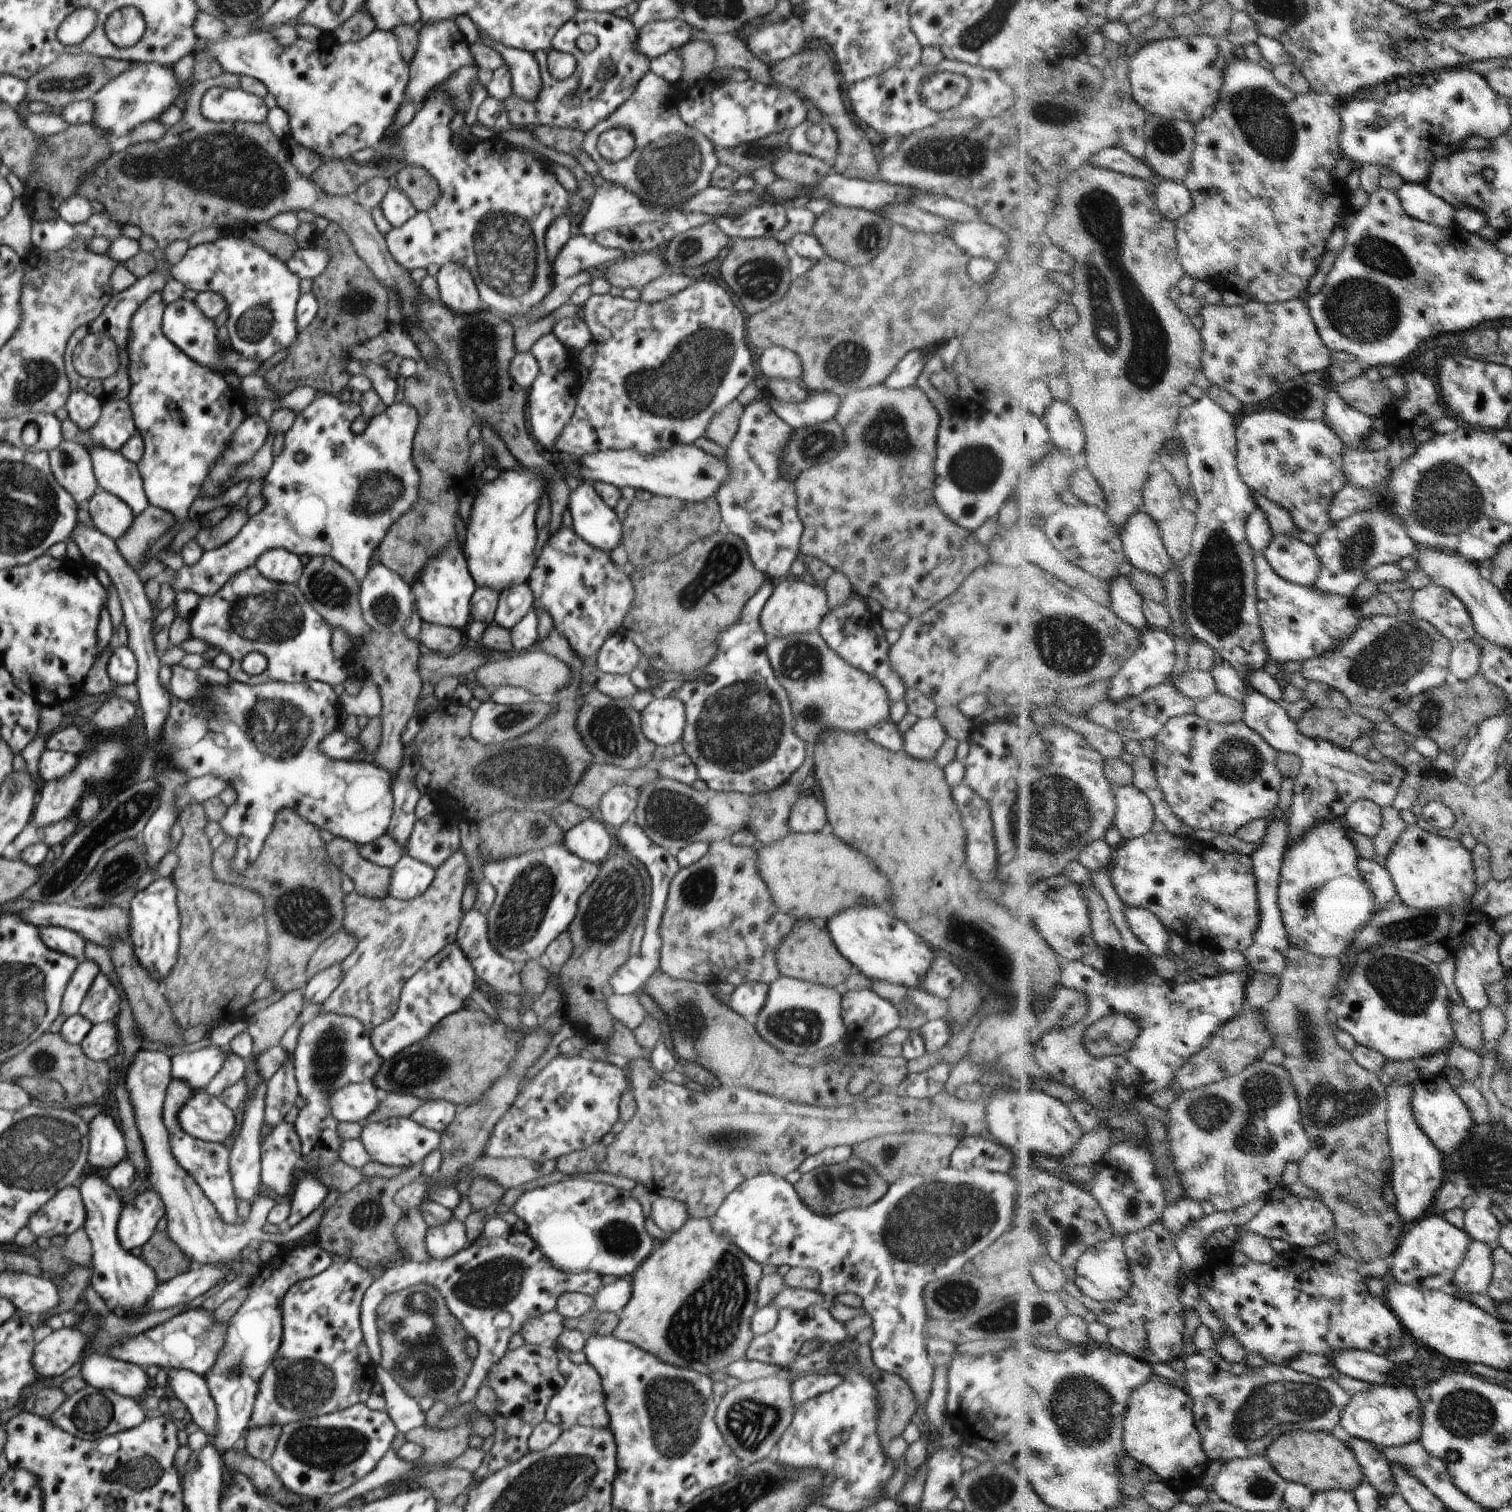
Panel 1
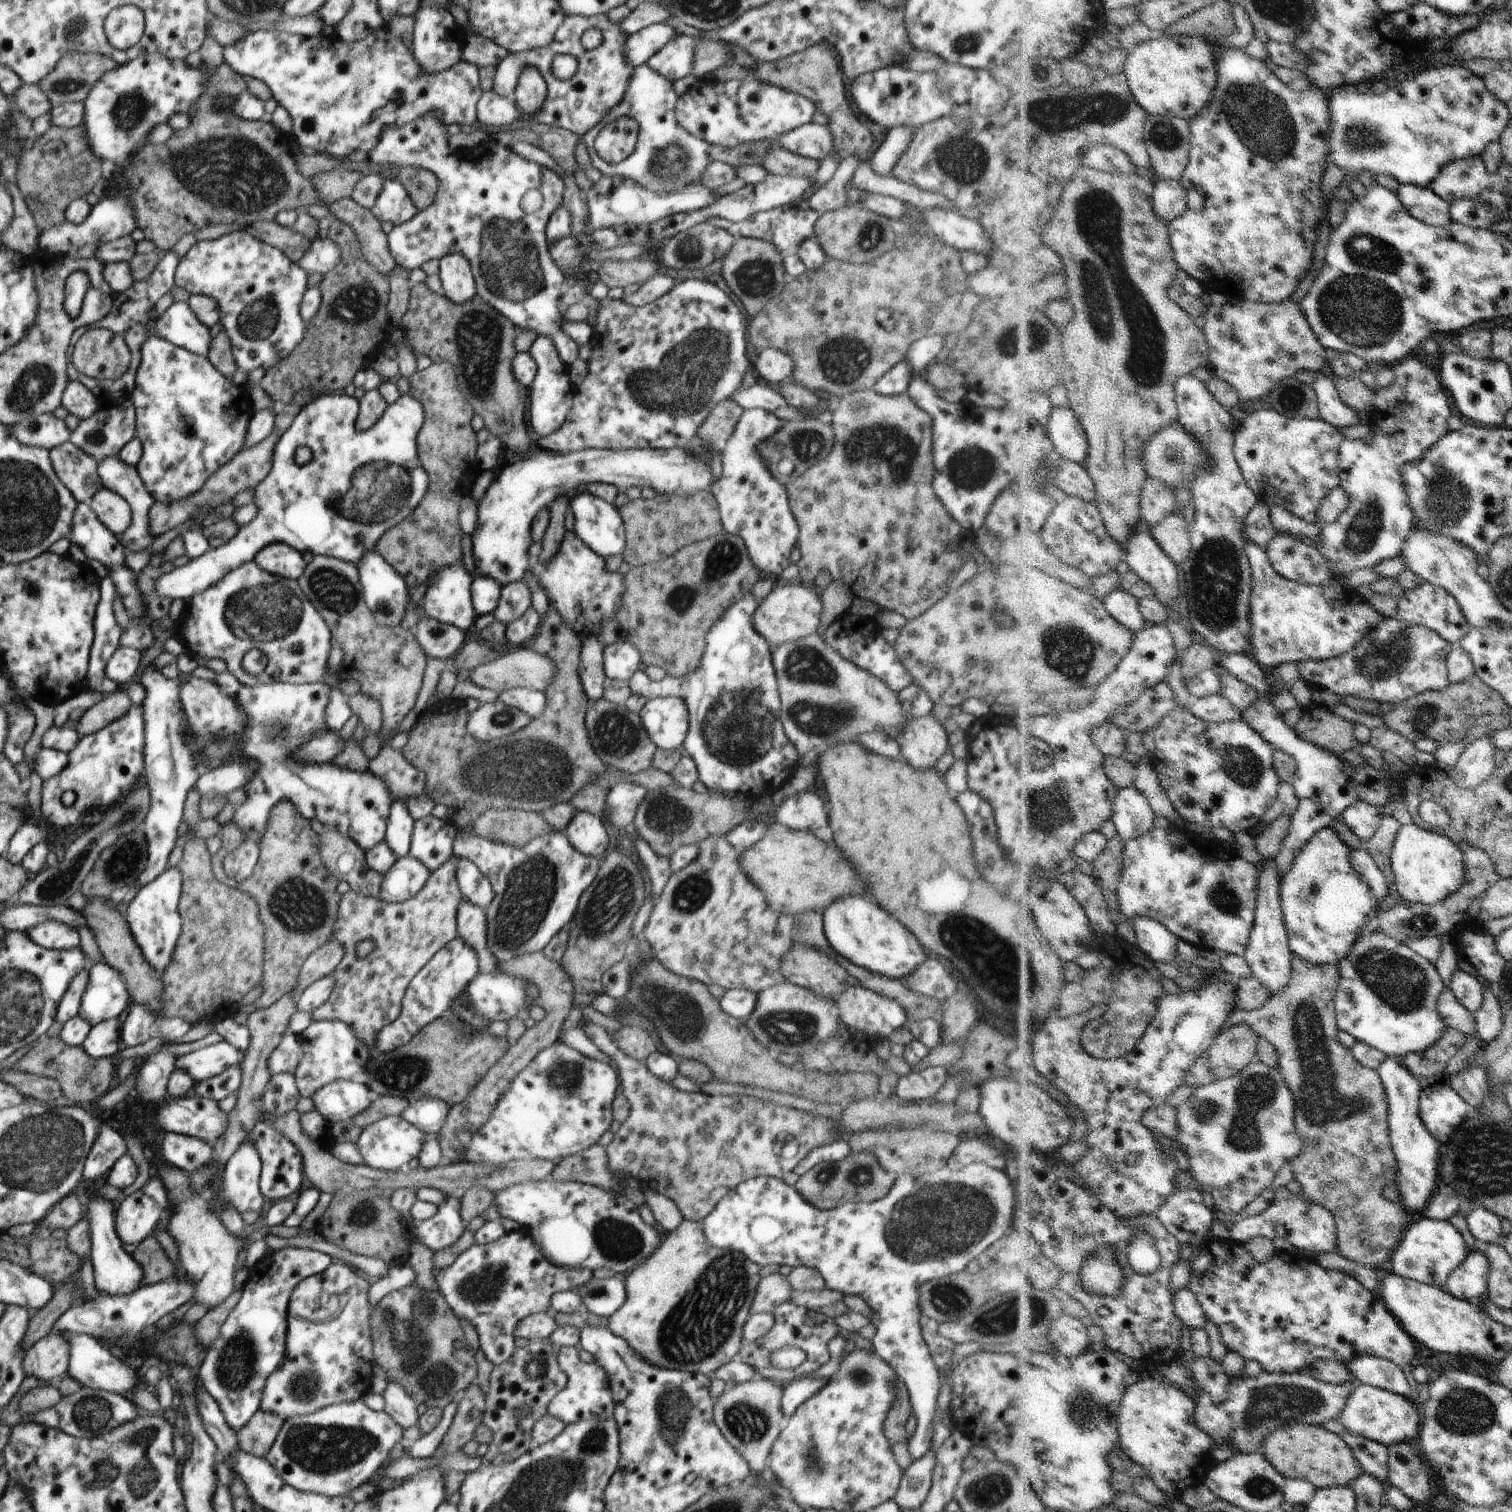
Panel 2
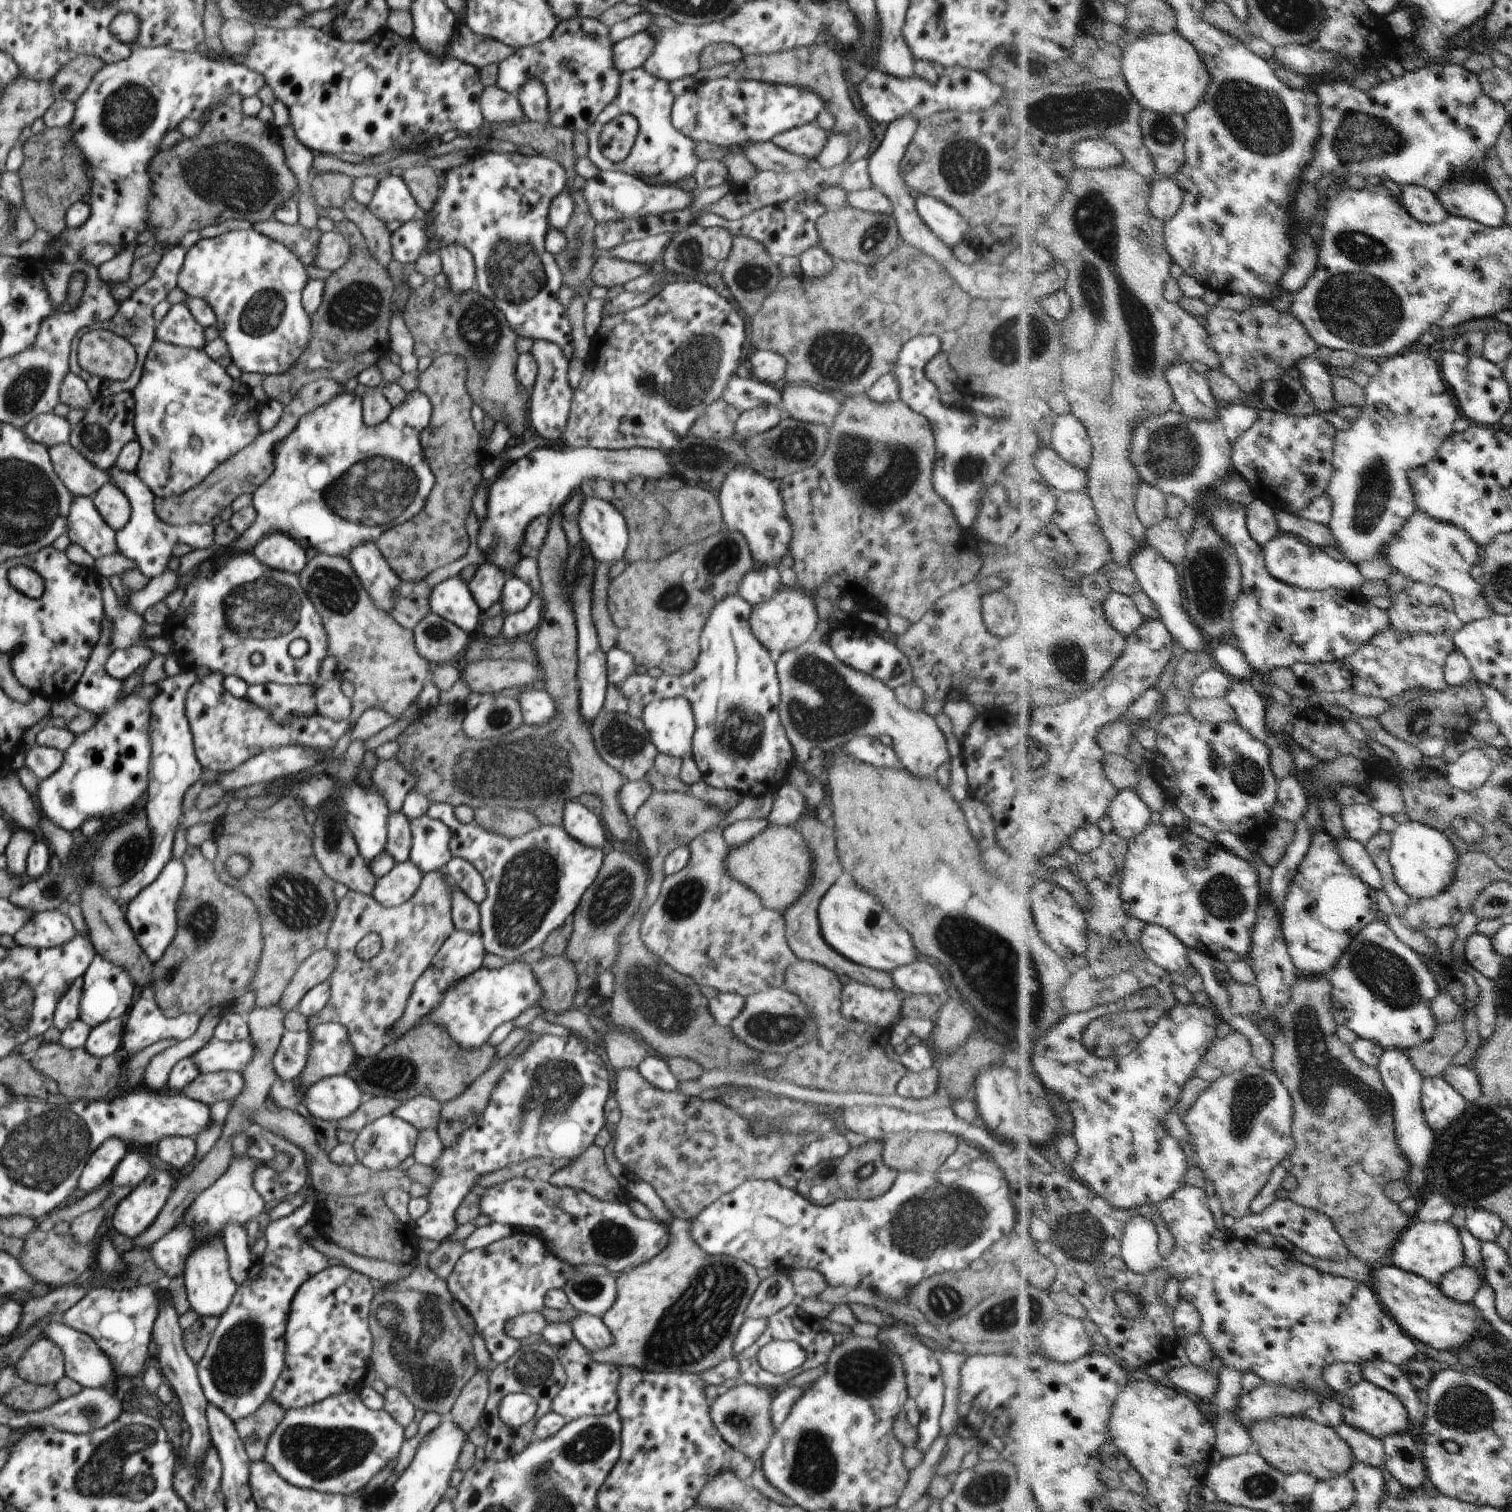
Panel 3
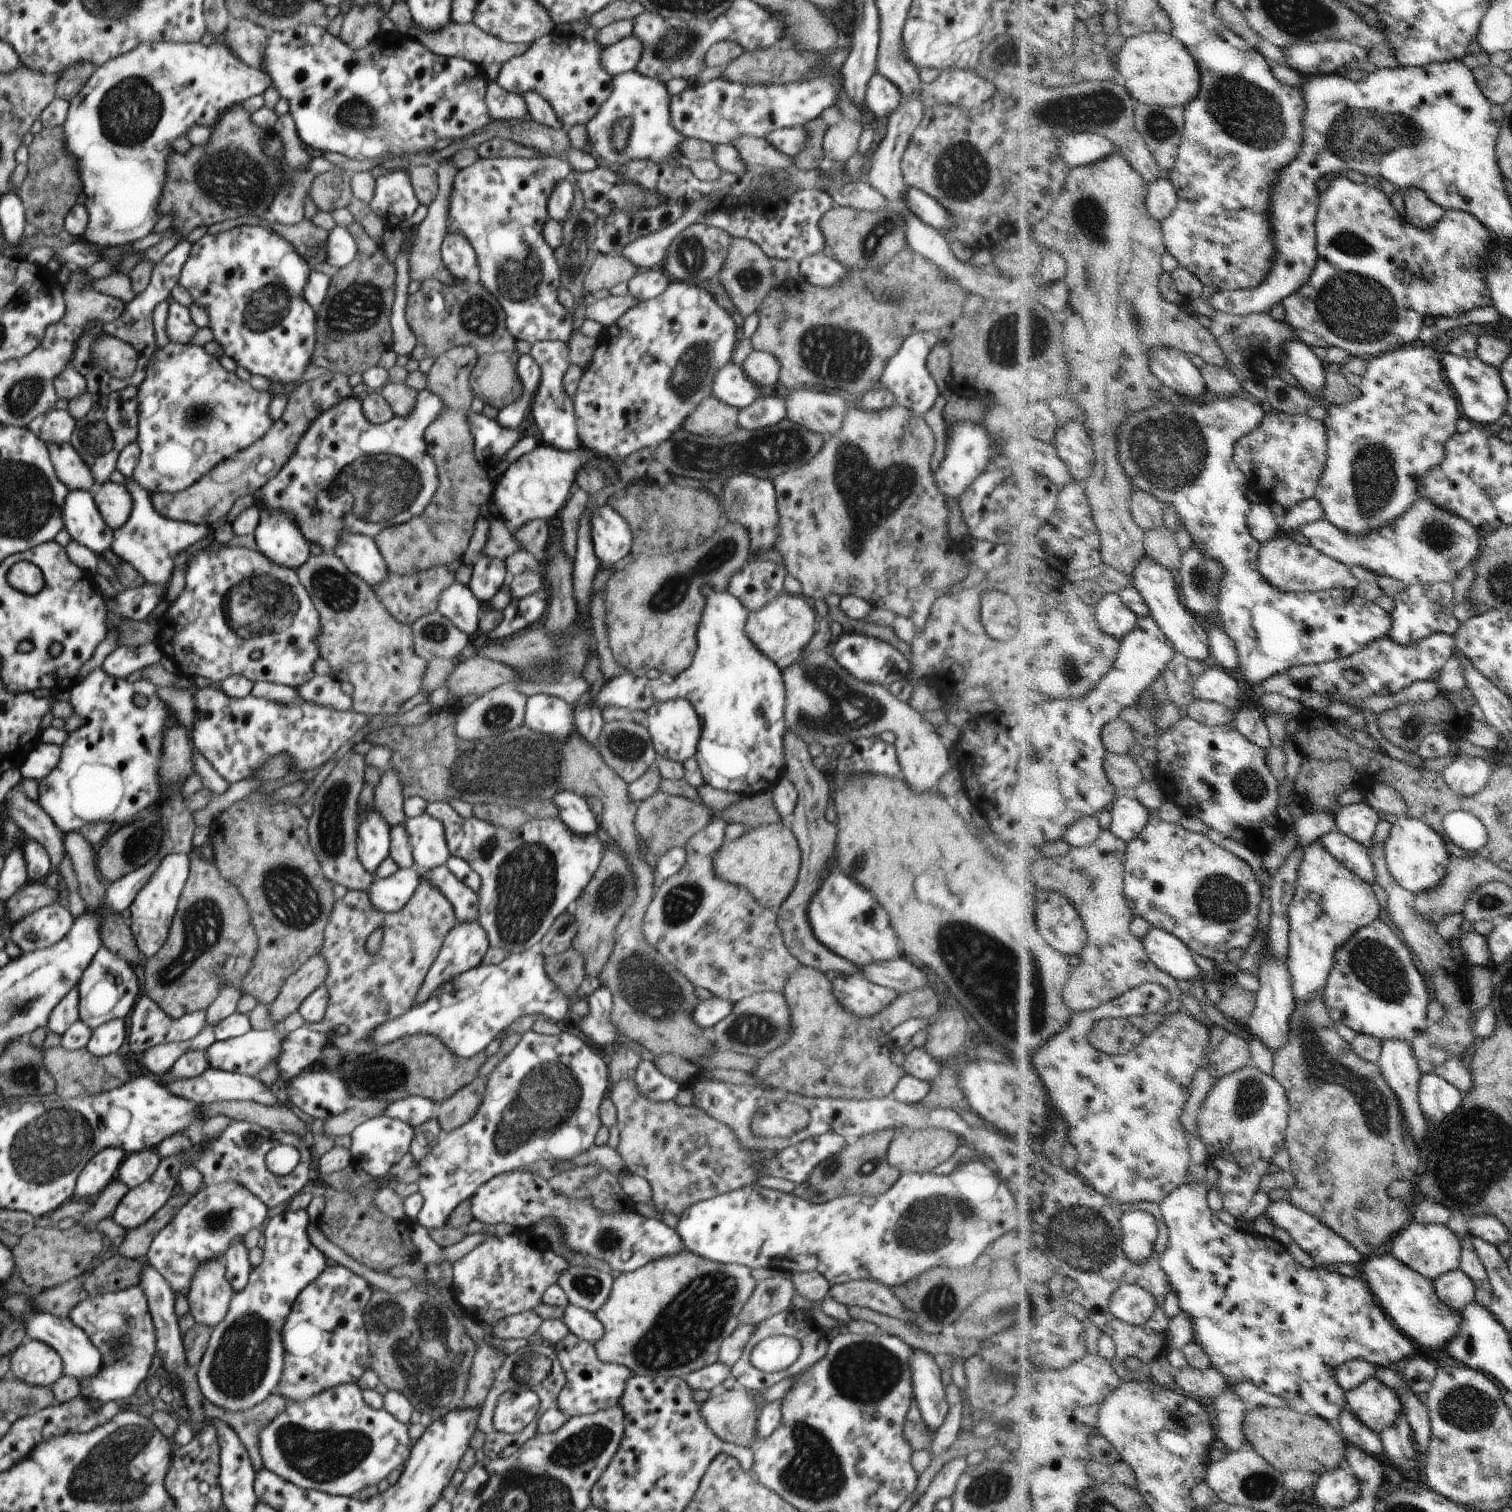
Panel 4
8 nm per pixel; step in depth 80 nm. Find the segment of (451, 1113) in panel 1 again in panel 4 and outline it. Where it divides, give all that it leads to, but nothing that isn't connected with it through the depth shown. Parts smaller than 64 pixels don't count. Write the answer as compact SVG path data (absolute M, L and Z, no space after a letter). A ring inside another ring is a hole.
M408 1096L388 1103L382 1115L402 1120L414 1128L425 1124L432 1116L437 1115L434 1113L434 1104L435 1102L422 1096Z

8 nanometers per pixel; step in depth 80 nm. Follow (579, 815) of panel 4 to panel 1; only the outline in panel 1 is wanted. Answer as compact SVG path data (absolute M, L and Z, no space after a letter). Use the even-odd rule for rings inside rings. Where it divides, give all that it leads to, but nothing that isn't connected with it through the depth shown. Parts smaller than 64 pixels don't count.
M595 816L581 820L565 833L563 843L572 854L589 862L601 864L609 857L612 840L604 824Z

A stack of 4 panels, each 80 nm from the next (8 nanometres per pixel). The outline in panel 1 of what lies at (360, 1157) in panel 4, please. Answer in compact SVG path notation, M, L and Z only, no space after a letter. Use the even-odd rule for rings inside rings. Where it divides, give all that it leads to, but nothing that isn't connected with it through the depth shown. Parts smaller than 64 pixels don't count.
M409 1117L390 1118L384 1121L363 1124L360 1142L364 1144L366 1152L370 1154L371 1161L376 1161L384 1166L402 1166L417 1168L422 1165L422 1160L440 1147L440 1132L428 1130L416 1124Z

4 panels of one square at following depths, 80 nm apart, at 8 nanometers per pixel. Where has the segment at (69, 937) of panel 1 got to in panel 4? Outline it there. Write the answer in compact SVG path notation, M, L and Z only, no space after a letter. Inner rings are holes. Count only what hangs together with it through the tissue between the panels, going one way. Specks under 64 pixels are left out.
M59 902L24 916L8 930L6 937L23 952L34 952L58 943L72 928L73 916Z

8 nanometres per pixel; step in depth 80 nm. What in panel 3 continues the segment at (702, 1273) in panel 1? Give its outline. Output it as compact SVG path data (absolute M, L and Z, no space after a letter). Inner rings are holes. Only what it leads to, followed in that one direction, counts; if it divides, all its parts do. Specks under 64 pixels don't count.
M674 1218L667 1228L670 1242L660 1254L634 1269L616 1275L616 1302L601 1317L614 1342L608 1348L592 1353L592 1360L644 1372L699 1374L731 1359L732 1340L745 1322L744 1312L761 1282L756 1269L730 1256L706 1254L690 1238L690 1221Z

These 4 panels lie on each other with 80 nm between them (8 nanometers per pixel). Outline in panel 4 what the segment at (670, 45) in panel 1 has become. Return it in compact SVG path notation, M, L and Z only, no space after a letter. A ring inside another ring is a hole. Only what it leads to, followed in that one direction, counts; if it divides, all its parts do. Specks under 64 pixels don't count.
M630 36L604 48L600 56L600 66L610 77L636 69L642 55L642 42Z

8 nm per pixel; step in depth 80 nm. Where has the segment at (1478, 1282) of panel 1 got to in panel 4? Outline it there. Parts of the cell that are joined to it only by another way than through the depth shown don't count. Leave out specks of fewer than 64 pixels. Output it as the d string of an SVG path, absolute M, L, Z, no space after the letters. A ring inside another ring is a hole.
M1464 1268L1448 1272L1434 1282L1438 1295L1456 1310L1464 1310L1468 1302L1474 1299L1474 1282L1467 1276Z

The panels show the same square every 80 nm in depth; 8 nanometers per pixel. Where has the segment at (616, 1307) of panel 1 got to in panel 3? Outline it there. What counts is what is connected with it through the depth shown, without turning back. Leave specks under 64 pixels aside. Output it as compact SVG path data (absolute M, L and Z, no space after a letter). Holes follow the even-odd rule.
M577 1273L562 1286L562 1290L568 1296L569 1305L579 1313L601 1318L616 1302L616 1275L592 1276Z

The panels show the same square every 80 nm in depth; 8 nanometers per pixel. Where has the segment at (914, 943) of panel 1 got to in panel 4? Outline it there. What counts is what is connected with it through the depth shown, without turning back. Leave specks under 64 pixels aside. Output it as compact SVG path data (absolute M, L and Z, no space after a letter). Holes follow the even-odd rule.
M834 862L830 864L828 876L822 880L820 888L814 892L814 896L810 896L810 904L806 906L806 920L822 946L856 965L903 958L898 936L890 926L886 910L866 888L856 884L846 874L838 874Z

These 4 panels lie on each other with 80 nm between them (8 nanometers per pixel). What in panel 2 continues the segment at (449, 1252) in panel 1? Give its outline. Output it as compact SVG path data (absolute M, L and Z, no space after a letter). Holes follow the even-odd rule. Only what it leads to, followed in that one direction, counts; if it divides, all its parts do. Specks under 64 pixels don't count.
M446 1196L445 1201L438 1205L436 1215L411 1229L411 1232L415 1232L417 1238L434 1253L452 1246L466 1229L459 1211L460 1197Z

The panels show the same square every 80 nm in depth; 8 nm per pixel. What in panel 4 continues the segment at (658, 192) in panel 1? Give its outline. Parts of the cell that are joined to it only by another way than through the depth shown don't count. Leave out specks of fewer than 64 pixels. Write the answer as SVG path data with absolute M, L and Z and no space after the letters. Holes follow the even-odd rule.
M636 70L627 71L613 77L612 92L604 104L600 104L596 115L587 123L589 141L598 155L598 167L610 164L627 164L630 160L650 160L654 164L668 164L670 160L680 158L680 144L684 136L672 127L670 120L670 94L663 82L657 82L642 76ZM630 118L630 138L624 150L614 148L612 144L612 126L622 120Z

